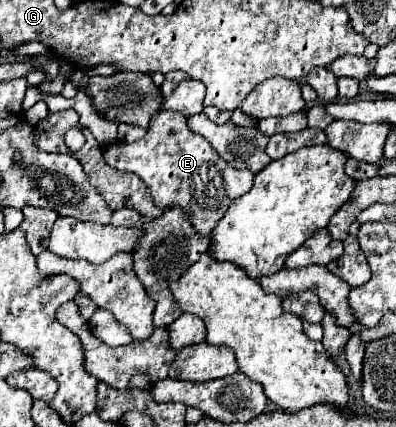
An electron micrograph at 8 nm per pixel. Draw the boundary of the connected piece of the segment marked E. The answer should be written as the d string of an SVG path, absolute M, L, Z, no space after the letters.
M159 111L151 119L145 137L135 143L111 143L103 153L105 161L119 171L135 173L151 189L153 203L167 211L181 207L191 225L205 239L211 239L215 223L225 215L229 205L245 195L253 185L253 173L247 169L231 169L225 159L187 125L187 119L173 111Z

